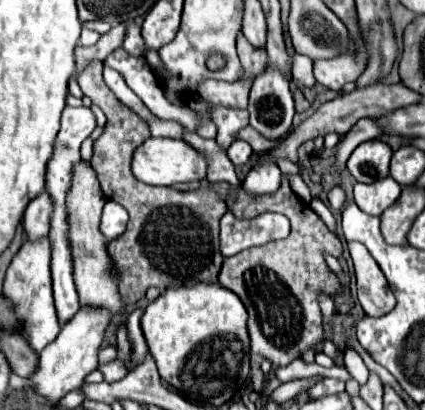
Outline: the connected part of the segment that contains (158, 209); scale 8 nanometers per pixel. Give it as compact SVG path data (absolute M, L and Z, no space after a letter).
M94 61L80 73L78 85L108 119L102 135L94 141L92 169L98 173L102 193L130 213L126 233L108 245L110 257L118 265L120 293L126 305L140 301L148 287L168 289L192 281L216 281L224 259L218 249L218 219L226 213L224 197L212 185L194 191L176 191L138 181L132 175L132 155L150 137L148 125L112 95L102 79L100 61Z

